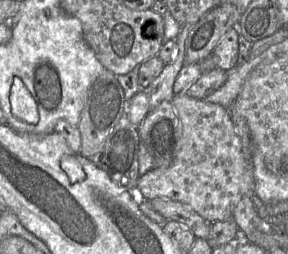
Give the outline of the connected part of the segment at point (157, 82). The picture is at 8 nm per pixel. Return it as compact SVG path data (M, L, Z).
M193 25L180 26L178 35L175 38L177 47L171 52L171 61L166 64L162 72L146 87L149 98L150 111L154 110L162 101L172 101L174 97L173 85L184 66L186 41Z

